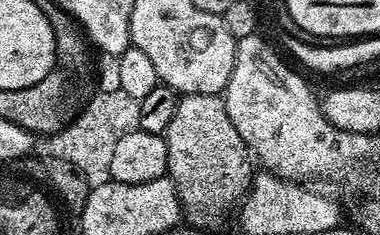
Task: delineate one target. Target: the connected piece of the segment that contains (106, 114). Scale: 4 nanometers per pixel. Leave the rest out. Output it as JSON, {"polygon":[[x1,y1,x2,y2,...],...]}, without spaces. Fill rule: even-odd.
{"polygon":[[120,89,113,92,95,91,68,126,59,132,47,135,41,141,36,152,39,154,38,158,64,159,83,172,89,189,101,187,102,184,111,181,108,166,118,140,126,132,139,129,139,104,139,99,127,95]]}

